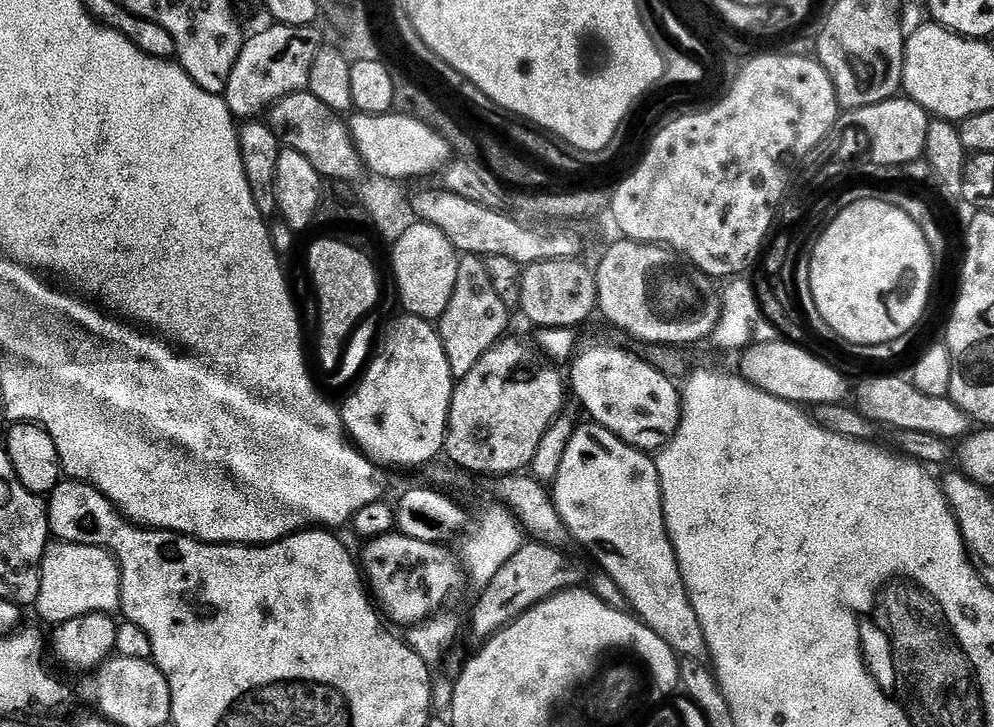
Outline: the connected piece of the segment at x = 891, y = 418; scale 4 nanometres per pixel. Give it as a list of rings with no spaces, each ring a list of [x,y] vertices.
[[[876,376],[873,380],[864,380],[855,385],[854,407],[865,421],[877,420],[880,424],[889,424],[889,429],[922,430],[922,434],[934,434],[945,442],[956,442],[969,435],[970,418],[948,396],[930,398],[922,394],[912,384],[911,379],[900,376]]]

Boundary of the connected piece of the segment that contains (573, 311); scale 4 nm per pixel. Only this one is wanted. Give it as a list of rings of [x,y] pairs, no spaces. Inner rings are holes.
[[[565,258],[562,260],[539,260],[537,264],[529,264],[524,268],[522,278],[522,298],[520,299],[519,311],[530,323],[541,328],[570,328],[579,329],[579,324],[584,324],[591,318],[592,312],[597,311],[598,301],[596,298],[596,278],[591,267],[579,264],[579,259]]]

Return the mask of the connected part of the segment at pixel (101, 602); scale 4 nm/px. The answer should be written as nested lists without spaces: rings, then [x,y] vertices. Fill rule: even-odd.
[[[49,543],[40,564],[40,589],[34,611],[49,626],[65,624],[95,612],[115,613],[120,607],[120,566],[107,548]]]

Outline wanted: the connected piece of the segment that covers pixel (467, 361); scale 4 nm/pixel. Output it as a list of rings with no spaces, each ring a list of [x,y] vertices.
[[[467,254],[458,262],[458,282],[454,282],[454,294],[450,294],[450,306],[440,315],[438,331],[442,338],[442,350],[446,350],[446,362],[450,362],[453,377],[470,374],[474,366],[494,345],[505,339],[510,309],[502,306],[502,298],[490,283],[484,260]]]

